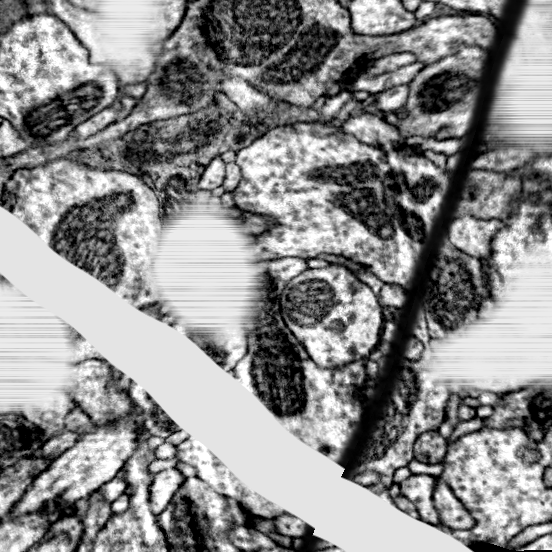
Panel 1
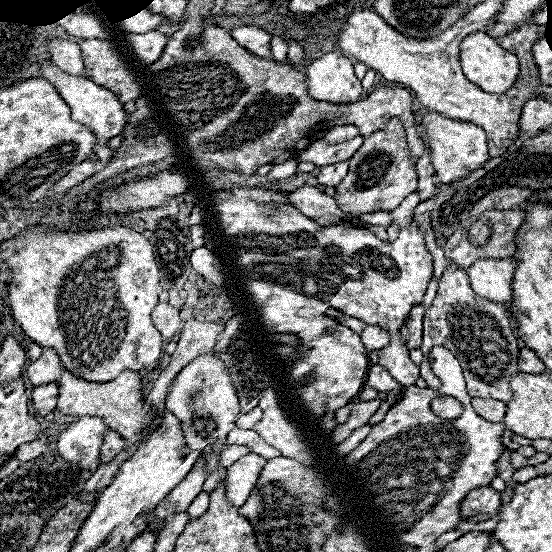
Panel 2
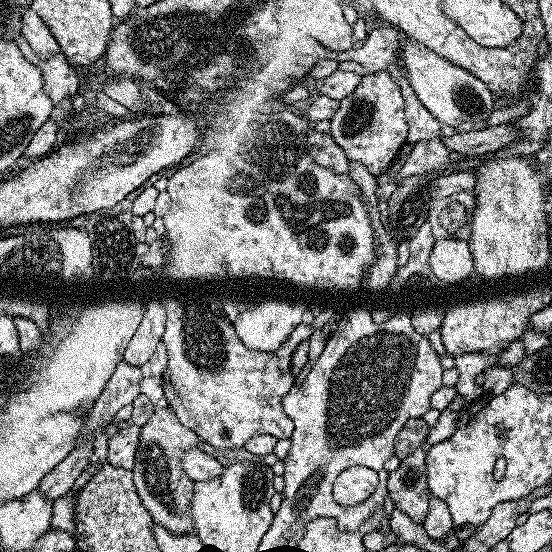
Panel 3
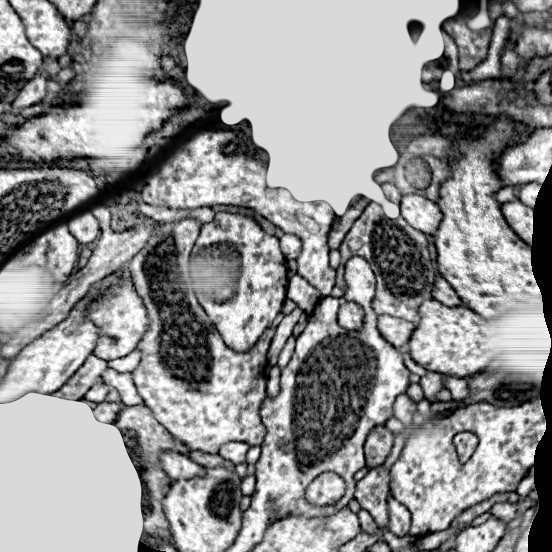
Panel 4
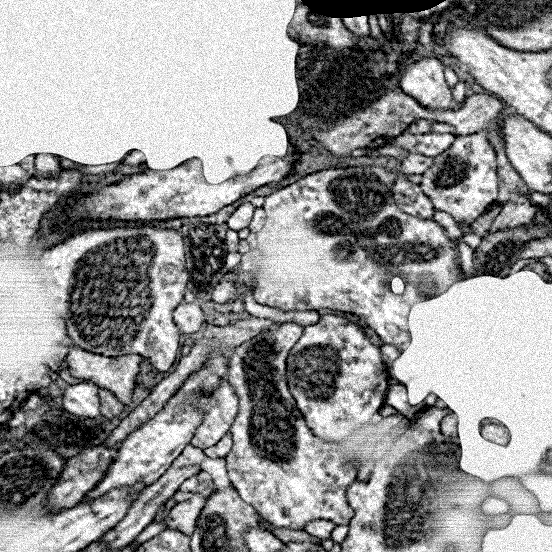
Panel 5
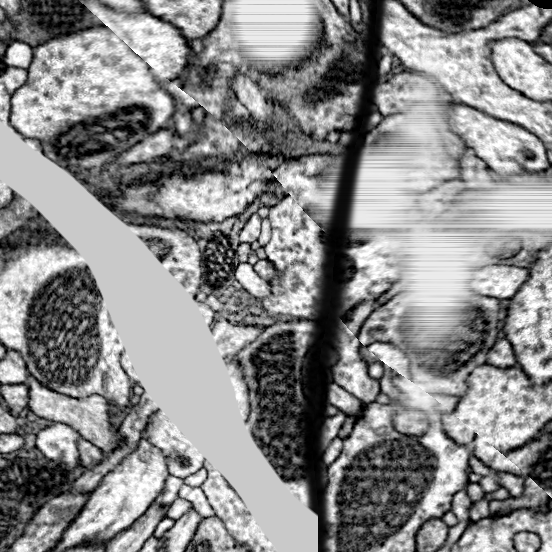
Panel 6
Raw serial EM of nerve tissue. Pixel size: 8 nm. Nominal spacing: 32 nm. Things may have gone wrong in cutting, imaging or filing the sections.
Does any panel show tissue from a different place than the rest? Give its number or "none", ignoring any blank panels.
none

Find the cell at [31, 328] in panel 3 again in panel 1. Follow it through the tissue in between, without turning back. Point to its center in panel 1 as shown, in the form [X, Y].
[78, 422]

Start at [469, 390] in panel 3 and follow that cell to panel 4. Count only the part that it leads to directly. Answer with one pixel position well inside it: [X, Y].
[434, 383]

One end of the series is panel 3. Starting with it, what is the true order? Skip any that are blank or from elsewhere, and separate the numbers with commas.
3, 5, 4, 6, 2, 1

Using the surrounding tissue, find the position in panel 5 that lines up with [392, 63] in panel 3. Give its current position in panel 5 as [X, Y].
[487, 129]

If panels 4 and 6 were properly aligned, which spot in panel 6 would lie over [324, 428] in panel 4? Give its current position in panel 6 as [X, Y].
[374, 518]

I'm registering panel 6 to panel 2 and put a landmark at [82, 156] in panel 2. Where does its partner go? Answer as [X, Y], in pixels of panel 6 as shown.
[157, 126]

